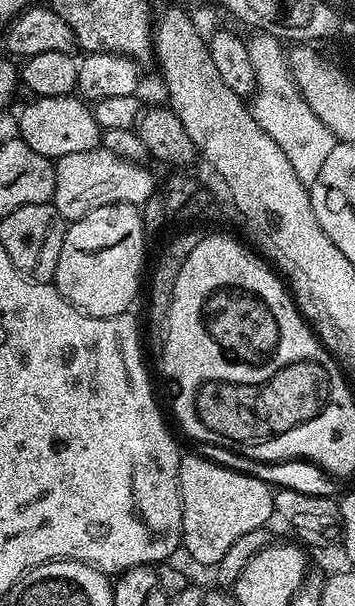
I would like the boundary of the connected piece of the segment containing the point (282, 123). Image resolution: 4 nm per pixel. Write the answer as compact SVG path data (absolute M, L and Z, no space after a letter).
M254 33L248 39L248 57L252 61L252 69L256 73L256 85L254 94L249 100L250 112L254 115L254 120L280 145L280 150L284 157L292 165L292 170L296 172L296 177L304 184L311 184L320 177L320 169L324 161L332 154L335 145L335 137L332 129L312 113L308 101L298 91L298 85L294 81L294 76L290 73L290 64L287 56L282 55L283 44L275 35L265 33Z

